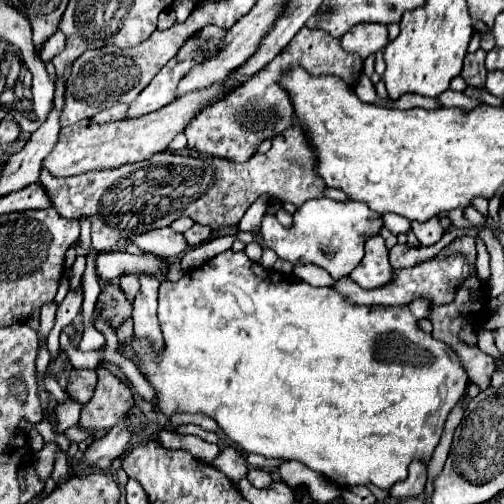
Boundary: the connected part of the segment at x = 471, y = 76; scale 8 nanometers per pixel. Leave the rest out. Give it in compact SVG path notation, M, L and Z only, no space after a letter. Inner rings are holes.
M477 50L475 54L467 54L465 56L465 66L461 72L461 78L475 88L483 88L485 86L485 76L487 76L487 68L485 68L485 52Z

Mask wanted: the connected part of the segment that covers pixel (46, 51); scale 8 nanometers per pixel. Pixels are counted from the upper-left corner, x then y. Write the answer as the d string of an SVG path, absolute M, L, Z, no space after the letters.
M55 32L41 48L39 48L39 56L43 62L49 62L53 56L57 56L63 50L65 44L65 36L61 32Z

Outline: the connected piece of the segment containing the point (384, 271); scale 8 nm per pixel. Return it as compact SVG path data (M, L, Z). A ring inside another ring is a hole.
M381 236L367 240L365 256L361 264L351 272L351 280L367 290L381 288L387 284L387 280L393 280L393 268L389 264L389 250Z

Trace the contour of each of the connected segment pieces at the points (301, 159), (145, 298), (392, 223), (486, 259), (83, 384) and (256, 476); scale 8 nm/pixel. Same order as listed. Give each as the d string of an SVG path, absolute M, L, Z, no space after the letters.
M295 124L273 138L267 154L255 154L243 164L215 156L193 158L159 152L149 160L101 170L101 174L95 174L95 184L91 184L93 178L89 174L55 178L49 172L41 172L39 182L61 218L91 220L91 246L101 252L117 250L125 246L127 236L169 226L181 216L189 216L197 224L211 226L213 230L237 226L247 208L263 194L301 206L311 198L323 196L327 188L315 174L313 160L315 152L309 140L301 126Z
M139 276L141 290L133 300L133 322L135 336L151 338L155 350L161 350L161 330L157 322L157 290L161 280L157 276Z
M383 214L383 220L385 220L385 226L397 236L397 234L407 234L411 247L419 247L419 241L414 236L411 230L411 222L407 218L399 218L397 214Z
M479 236L475 238L475 241L476 241L476 251L477 251L477 258L475 264L477 276L481 279L481 281L486 282L488 281L491 275L490 255L487 251L485 243Z
M89 368L71 370L67 392L73 400L77 400L79 404L87 404L93 398L95 386L97 386L97 370L89 370Z
M251 468L247 480L249 480L253 486L257 486L257 488L265 488L265 486L269 486L269 484L273 482L271 474L269 474L267 470L261 470L261 468Z

